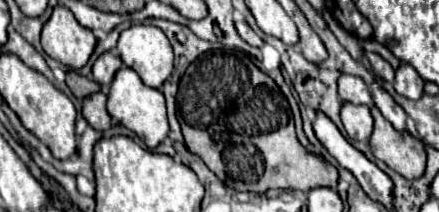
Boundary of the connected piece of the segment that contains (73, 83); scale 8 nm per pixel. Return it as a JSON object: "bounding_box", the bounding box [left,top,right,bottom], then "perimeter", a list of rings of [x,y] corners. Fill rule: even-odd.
{"bounding_box":[65,69,101,99],"perimeter":[[[73,69],[67,71],[65,83],[67,83],[67,87],[71,89],[71,93],[73,93],[77,99],[83,99],[83,97],[87,97],[87,95],[91,95],[91,93],[97,93],[97,91],[101,89],[101,85],[99,85],[97,81],[91,81],[91,79],[79,75],[79,73],[73,71]]]}

